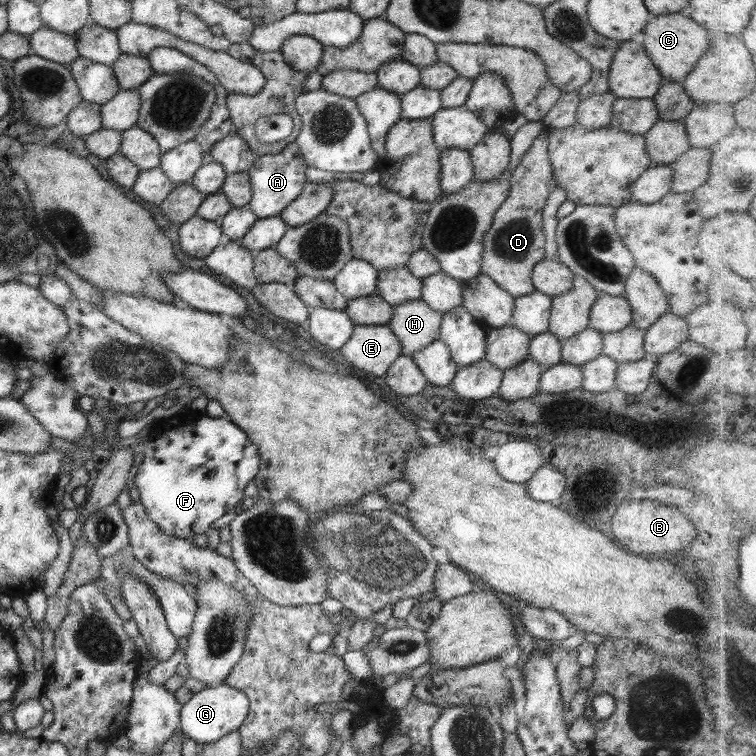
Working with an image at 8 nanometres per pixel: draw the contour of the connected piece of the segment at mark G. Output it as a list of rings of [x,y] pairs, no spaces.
[[[221,682],[217,686],[207,686],[194,693],[181,705],[178,728],[185,737],[198,745],[217,742],[222,736],[238,730],[247,713],[248,698],[245,694]]]

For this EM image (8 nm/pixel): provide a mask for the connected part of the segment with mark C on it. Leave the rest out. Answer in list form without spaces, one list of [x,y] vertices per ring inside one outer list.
[[[685,12],[651,16],[642,30],[644,36],[642,47],[664,82],[681,82],[709,46],[707,32],[685,16],[687,16]]]

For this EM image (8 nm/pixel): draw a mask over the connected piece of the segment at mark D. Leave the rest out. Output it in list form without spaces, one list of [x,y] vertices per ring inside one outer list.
[[[547,129],[542,130],[519,158],[508,178],[508,195],[493,213],[488,229],[482,236],[482,255],[480,274],[488,276],[499,288],[506,290],[513,298],[531,294],[534,291],[531,273],[533,267],[544,259],[544,234],[542,229],[542,210],[549,194],[555,190],[556,182],[547,156]]]

